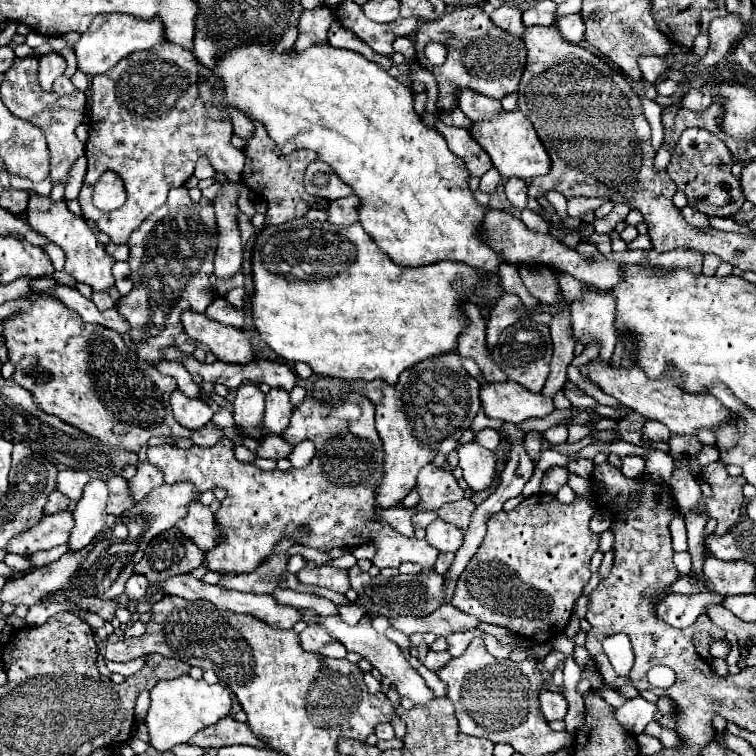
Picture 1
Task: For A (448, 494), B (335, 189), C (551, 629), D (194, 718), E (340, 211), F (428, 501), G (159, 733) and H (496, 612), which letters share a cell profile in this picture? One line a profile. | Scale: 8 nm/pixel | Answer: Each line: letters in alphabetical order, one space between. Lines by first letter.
A F
B
C H
D G
E

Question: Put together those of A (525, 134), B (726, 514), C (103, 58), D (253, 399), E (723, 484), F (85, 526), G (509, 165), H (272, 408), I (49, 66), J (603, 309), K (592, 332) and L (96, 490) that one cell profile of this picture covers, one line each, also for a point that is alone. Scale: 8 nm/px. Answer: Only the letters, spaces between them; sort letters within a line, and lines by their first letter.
A G
B E
C
D
F L
H
I
J K

